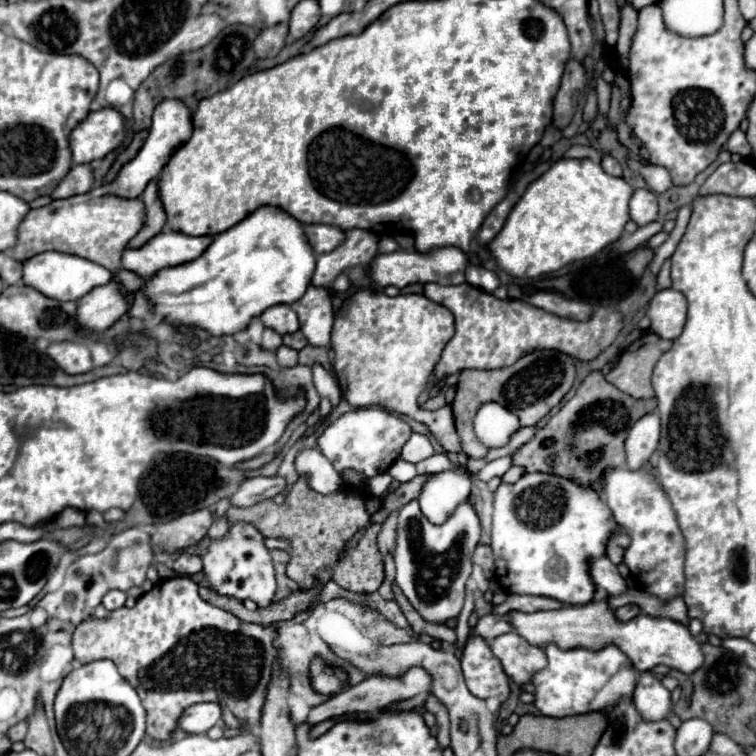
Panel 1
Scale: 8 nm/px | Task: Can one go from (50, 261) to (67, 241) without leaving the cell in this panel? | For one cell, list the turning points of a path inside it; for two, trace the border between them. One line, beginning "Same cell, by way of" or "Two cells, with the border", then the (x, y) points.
Two cells, with the border (22, 262), (34, 255), (38, 255), (38, 253), (59, 251), (60, 253), (78, 255), (78, 257), (83, 257), (88, 259), (88, 261), (100, 264)

